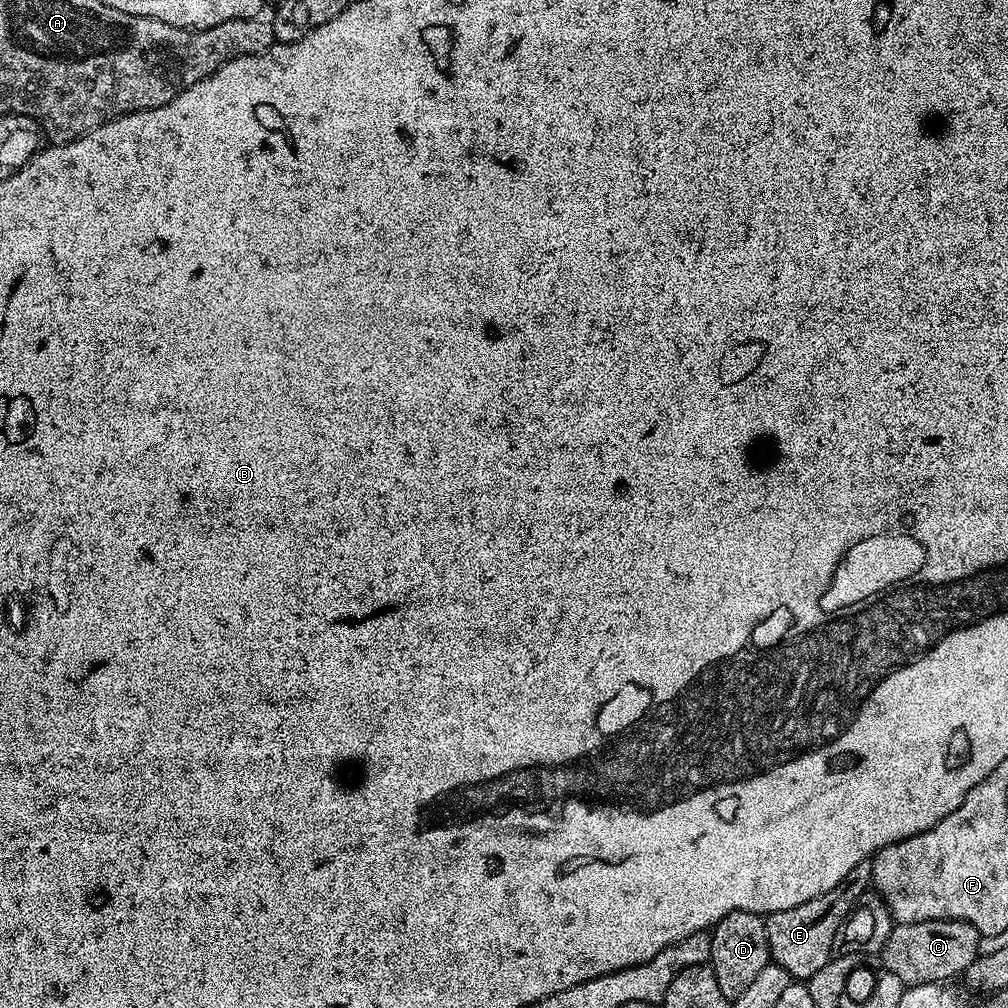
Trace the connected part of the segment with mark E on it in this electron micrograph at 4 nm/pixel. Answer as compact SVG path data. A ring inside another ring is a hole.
M871 859L858 862L846 878L834 890L818 894L810 898L810 902L802 902L802 906L794 906L790 910L778 910L767 917L768 954L771 963L782 966L797 981L806 982L817 970L822 970L834 953L834 934L838 934L838 926L847 918L848 913L856 907L864 892L872 884Z

